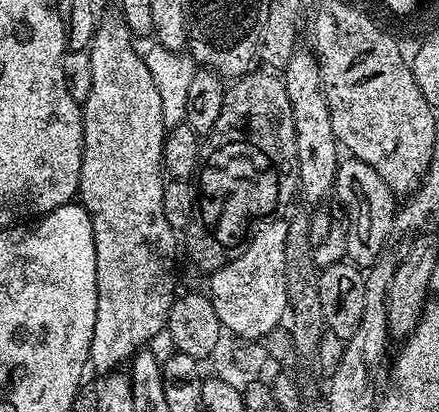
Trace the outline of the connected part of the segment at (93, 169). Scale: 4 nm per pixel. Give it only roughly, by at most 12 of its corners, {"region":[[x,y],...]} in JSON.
{"region":[[102,18],[81,103],[81,205],[96,244],[89,365],[165,331],[160,92]]}

